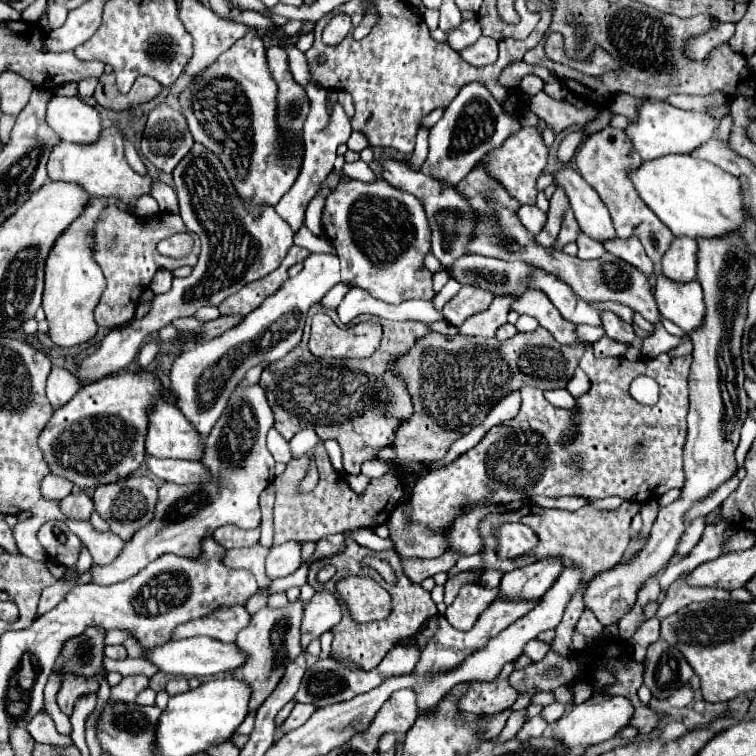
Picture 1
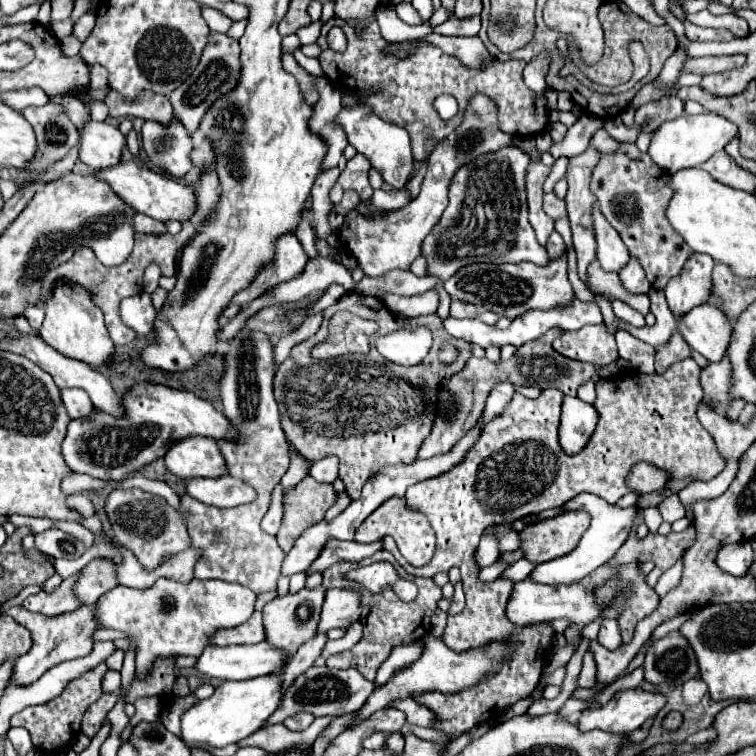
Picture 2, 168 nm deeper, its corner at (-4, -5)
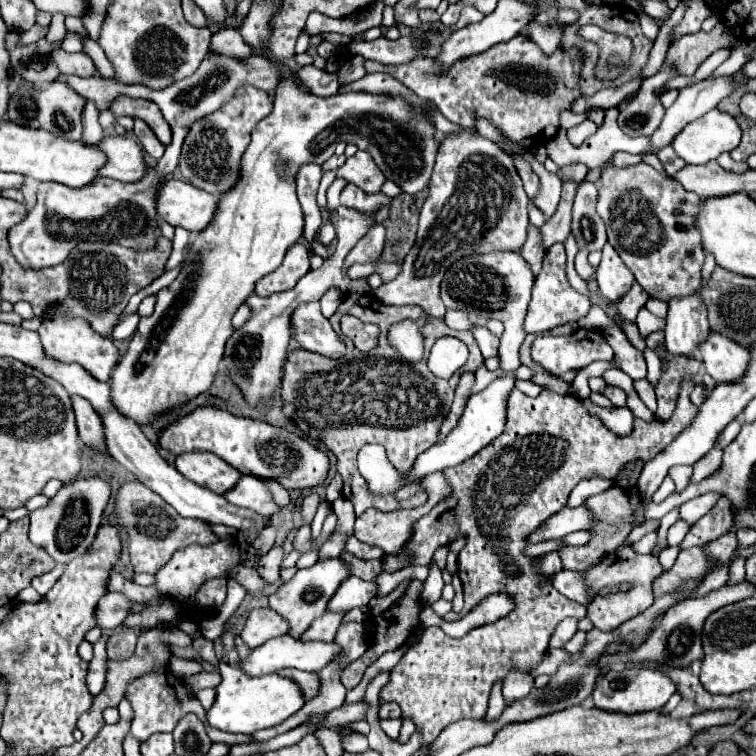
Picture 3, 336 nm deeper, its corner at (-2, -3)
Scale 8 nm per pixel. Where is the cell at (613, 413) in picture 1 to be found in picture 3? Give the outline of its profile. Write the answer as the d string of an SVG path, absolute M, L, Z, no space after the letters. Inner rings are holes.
M683 381L681 395L677 399L675 413L669 421L653 421L645 423L641 419L635 419L633 433L629 437L615 437L596 415L590 415L582 406L582 401L574 395L559 395L553 391L541 391L539 397L531 399L523 395L519 389L513 389L507 401L507 429L487 447L483 447L477 455L471 459L445 469L445 477L449 485L453 487L453 495L443 499L439 507L443 509L439 515L429 513L421 521L415 523L409 547L415 553L413 565L429 565L431 551L435 551L441 545L451 543L453 539L465 537L465 547L459 551L459 577L465 591L465 607L461 613L447 613L443 619L455 621L463 615L467 615L477 603L481 603L487 595L505 591L513 597L515 609L507 617L481 625L473 631L469 631L461 639L453 639L445 635L439 627L427 627L423 629L419 643L409 647L401 661L391 669L389 683L381 689L381 701L397 701L401 705L403 717L411 717L415 725L421 729L425 743L429 745L435 741L435 737L453 721L459 719L483 719L487 713L487 701L491 693L491 685L497 679L503 679L511 667L519 667L521 671L533 669L545 655L547 643L557 627L565 617L579 617L583 619L587 609L579 603L573 603L571 599L563 597L559 591L551 589L551 585L543 587L543 581L547 581L547 575L539 573L539 559L525 555L525 547L529 543L529 535L535 533L549 517L559 513L573 491L573 487L585 479L585 477L607 477L615 479L619 469L635 459L653 459L659 451L663 451L695 417L697 407L691 403L689 393L693 391L691 381Z

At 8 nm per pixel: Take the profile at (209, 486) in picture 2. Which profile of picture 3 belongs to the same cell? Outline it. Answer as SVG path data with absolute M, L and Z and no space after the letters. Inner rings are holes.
M243 475L239 483L235 485L235 489L225 493L223 497L237 507L251 509L265 517L273 517L275 513L281 511L281 507L273 501L273 495L267 489L267 485L259 477L253 477L253 475Z

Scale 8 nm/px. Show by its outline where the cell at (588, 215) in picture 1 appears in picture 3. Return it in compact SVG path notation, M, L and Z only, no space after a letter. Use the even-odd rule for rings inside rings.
M607 243L603 247L601 265L597 267L597 283L603 297L615 305L631 289L633 281L633 273L627 269L627 265L623 265L621 257Z

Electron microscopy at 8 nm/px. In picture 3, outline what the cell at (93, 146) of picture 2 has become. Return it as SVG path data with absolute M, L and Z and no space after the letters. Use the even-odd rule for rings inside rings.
M105 137L99 147L107 155L107 165L101 169L103 177L135 183L147 175L143 151L131 137Z

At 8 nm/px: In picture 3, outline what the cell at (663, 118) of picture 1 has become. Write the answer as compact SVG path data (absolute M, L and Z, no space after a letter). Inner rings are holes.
M711 109L703 117L689 123L675 139L675 153L689 165L703 165L721 153L733 151L741 143L741 127L735 117L719 109Z

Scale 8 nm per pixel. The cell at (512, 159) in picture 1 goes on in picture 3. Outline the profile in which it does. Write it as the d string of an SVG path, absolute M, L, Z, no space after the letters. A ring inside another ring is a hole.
M529 227L529 235L527 235L527 241L523 245L523 251L519 251L519 255L529 263L533 275L537 277L539 275L539 269L541 269L541 261L543 261L543 247L541 247L541 235L539 235L539 229L537 227Z

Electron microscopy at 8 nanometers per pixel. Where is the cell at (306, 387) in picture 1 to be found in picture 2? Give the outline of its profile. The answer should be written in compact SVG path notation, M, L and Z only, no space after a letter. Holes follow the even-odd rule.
M347 291L337 305L323 311L323 323L319 331L291 349L291 353L297 353L297 361L291 361L291 389L289 381L275 383L275 399L279 403L281 427L287 441L309 461L317 461L325 455L337 455L339 477L343 479L349 497L357 499L365 479L369 479L373 471L415 461L421 441L431 433L441 377L461 371L465 361L471 357L471 351L465 341L455 337L449 339L449 333L441 325L441 317L433 313L411 321L413 327L417 325L433 331L433 347L429 349L429 355L423 359L423 363L415 367L393 365L377 351L375 345L369 355L313 359L311 347L327 337L327 321L337 311L351 311L363 319L377 321L381 335L399 327L399 321L381 301L369 295ZM449 341L457 347L459 355L451 365L443 365L439 361L439 349Z

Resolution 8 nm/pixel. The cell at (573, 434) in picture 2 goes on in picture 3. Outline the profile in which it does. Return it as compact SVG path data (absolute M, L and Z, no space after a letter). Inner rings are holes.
M583 399L585 407L589 413L595 413L601 417L601 421L605 423L605 427L609 431L613 431L619 437L625 437L631 433L633 429L633 413L629 411L629 407L615 407L615 409L599 409L595 407L589 399Z

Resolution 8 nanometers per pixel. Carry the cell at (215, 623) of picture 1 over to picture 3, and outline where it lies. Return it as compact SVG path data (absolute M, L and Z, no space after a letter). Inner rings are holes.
M261 607L249 613L249 619L241 631L241 639L251 649L255 649L263 645L263 641L269 641L279 635L287 635L287 633L289 633L287 621L283 621L283 617L279 617L279 613L275 613L271 607Z

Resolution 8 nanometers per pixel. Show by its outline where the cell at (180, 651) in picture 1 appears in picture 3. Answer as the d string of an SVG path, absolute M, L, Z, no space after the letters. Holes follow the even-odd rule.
M281 635L281 637L269 639L261 647L253 649L251 655L247 657L247 661L243 661L241 669L245 673L251 673L251 675L275 673L275 671L285 669L285 667L293 667L293 669L307 671L307 673L319 673L323 669L323 665L329 665L331 661L335 661L335 657L339 657L339 653L341 653L341 649L339 649L339 645L335 645L335 641L331 641L331 643L325 643L325 641L301 641L301 639L295 639L291 635Z

